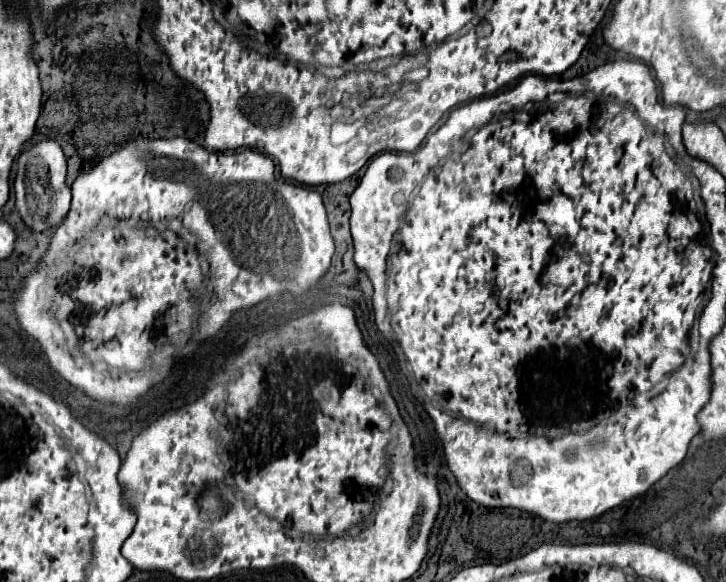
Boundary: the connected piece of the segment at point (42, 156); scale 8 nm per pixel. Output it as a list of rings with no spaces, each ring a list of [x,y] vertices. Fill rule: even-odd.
[[[42,138],[30,142],[18,156],[18,170],[14,180],[16,208],[26,222],[36,232],[56,226],[70,208],[70,188],[66,186],[66,158],[60,144],[54,138]]]

